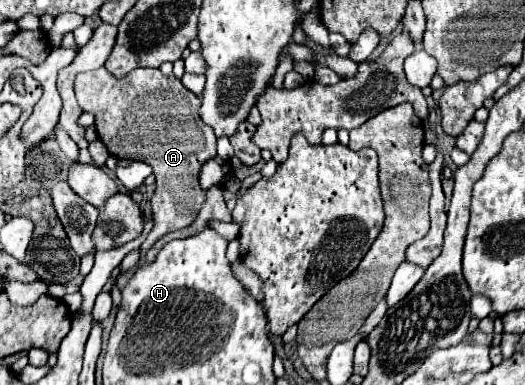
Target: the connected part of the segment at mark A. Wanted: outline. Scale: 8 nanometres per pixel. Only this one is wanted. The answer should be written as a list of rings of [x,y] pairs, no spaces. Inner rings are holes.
[[[106,68],[82,72],[74,80],[74,92],[76,92],[76,100],[78,100],[80,108],[84,112],[92,112],[96,116],[98,138],[106,144],[106,148],[110,150],[112,156],[140,160],[140,162],[150,164],[154,170],[156,188],[150,200],[154,226],[152,226],[152,232],[148,234],[148,238],[144,240],[144,244],[140,246],[138,266],[142,266],[142,264],[146,264],[146,260],[144,260],[146,252],[154,246],[156,240],[160,240],[168,232],[190,226],[194,222],[194,218],[198,216],[198,212],[204,204],[204,196],[206,196],[206,192],[198,184],[198,172],[206,160],[216,156],[214,132],[210,132],[210,128],[198,116],[200,98],[196,94],[192,94],[190,90],[186,90],[174,74],[164,76],[160,70],[154,70],[154,68],[132,70],[126,78],[120,78],[120,80],[116,80]]]

